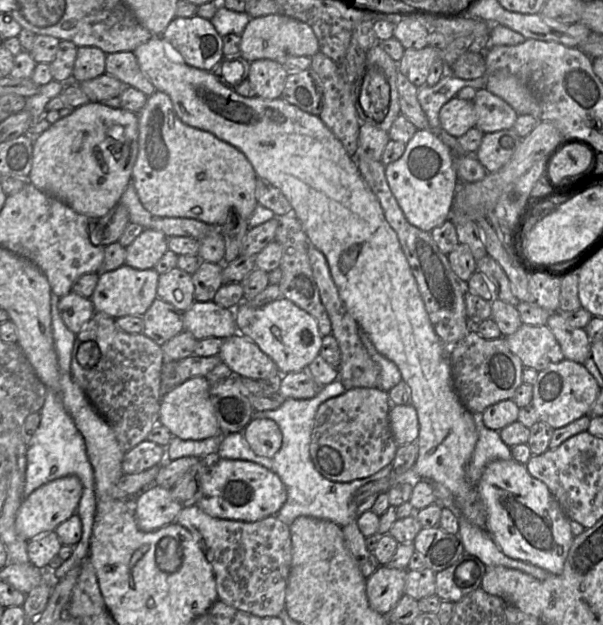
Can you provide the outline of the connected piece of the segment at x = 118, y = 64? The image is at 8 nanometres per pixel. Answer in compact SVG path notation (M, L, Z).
M123 51L106 55L105 73L120 80L125 87L134 87L150 96L155 88L141 72L133 52Z

